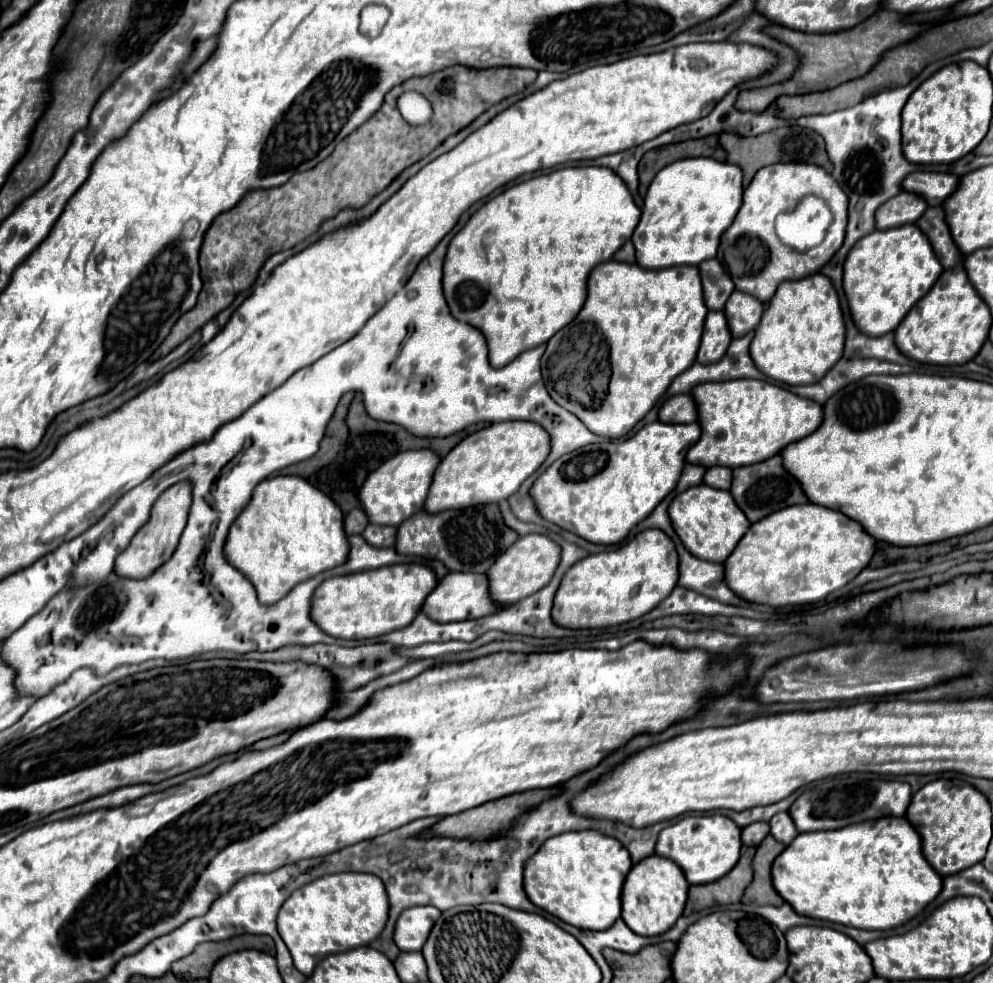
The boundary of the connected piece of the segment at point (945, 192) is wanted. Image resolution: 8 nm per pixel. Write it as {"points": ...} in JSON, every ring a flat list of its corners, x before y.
{"points":[[915,171,903,179,903,191,919,193,927,205,941,205,955,189,959,177,953,173,933,173,933,171]]}

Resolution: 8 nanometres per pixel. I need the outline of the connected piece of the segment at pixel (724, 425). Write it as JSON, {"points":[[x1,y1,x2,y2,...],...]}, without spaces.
{"points":[[759,379,699,385,691,395,699,401,701,437,691,445,685,461,703,467,743,467,765,461,789,443,813,433,823,421,823,407,819,403]]}

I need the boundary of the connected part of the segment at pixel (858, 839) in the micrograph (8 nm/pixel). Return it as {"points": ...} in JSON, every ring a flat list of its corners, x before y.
{"points":[[879,817,837,831,801,833,773,863,773,887,799,913,857,929,891,929,919,915,943,887,943,877,921,853,919,833,905,817]]}

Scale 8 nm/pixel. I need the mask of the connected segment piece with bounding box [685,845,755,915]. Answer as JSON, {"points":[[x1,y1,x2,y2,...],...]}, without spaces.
{"points":[[743,845,739,865,735,865,735,869,731,869,731,873,727,873,725,877,721,877,715,883,709,883,709,885,693,885,689,891,685,915,689,915,691,911,711,907,711,905,739,903,747,885,753,881,753,869,751,869,753,857,755,857,755,847]]}

